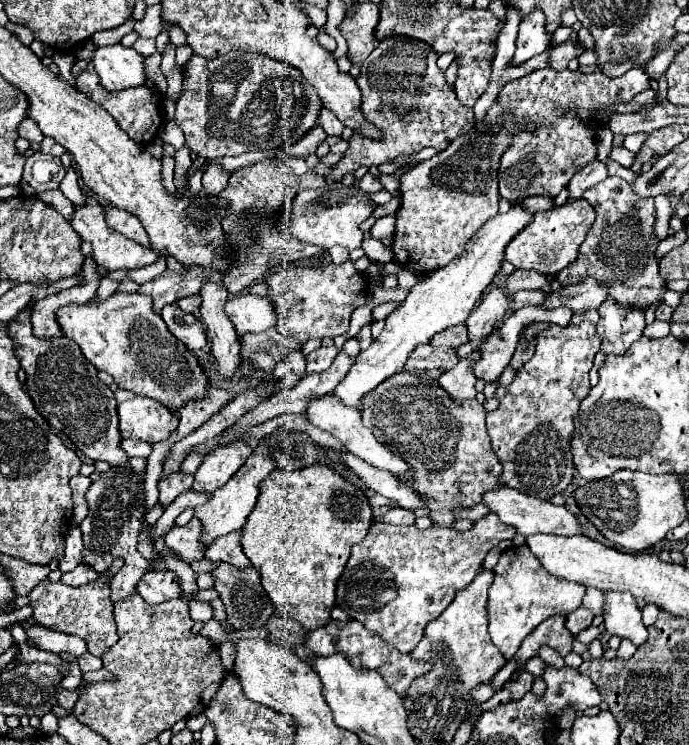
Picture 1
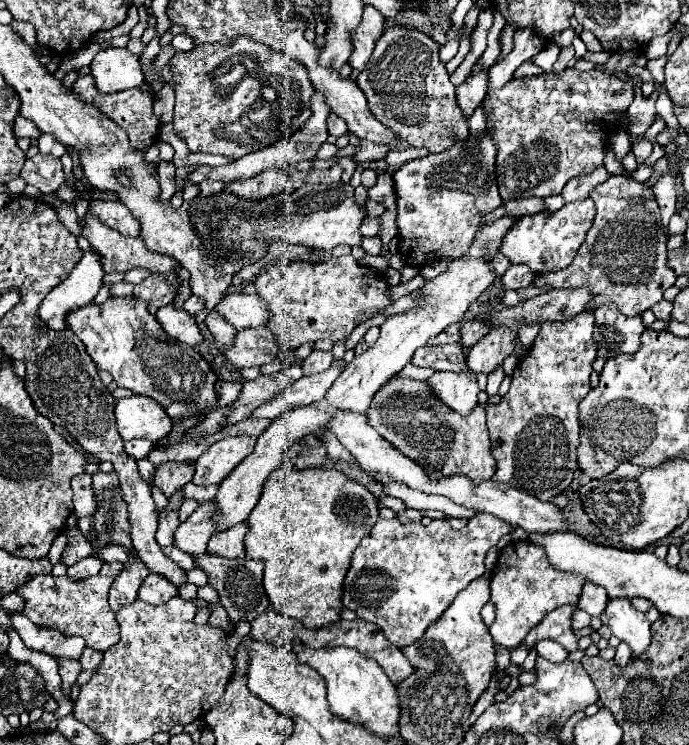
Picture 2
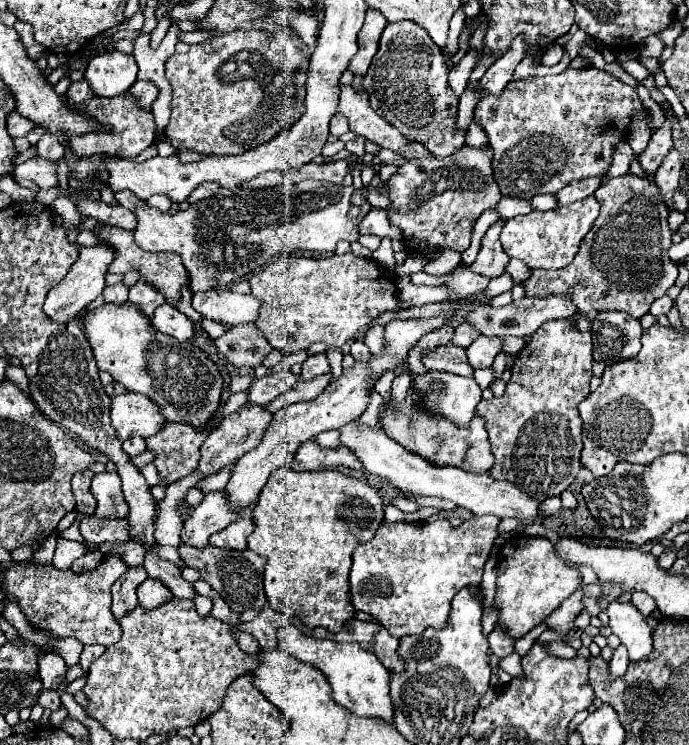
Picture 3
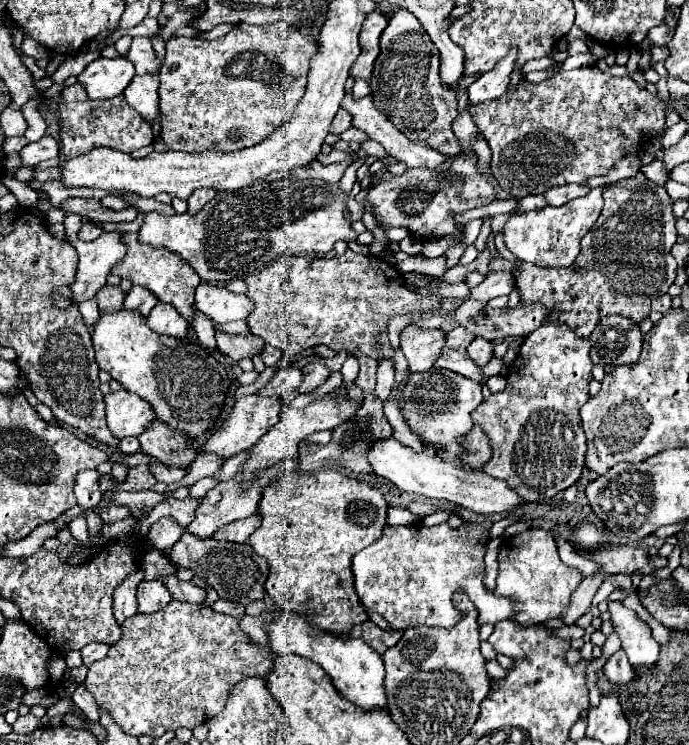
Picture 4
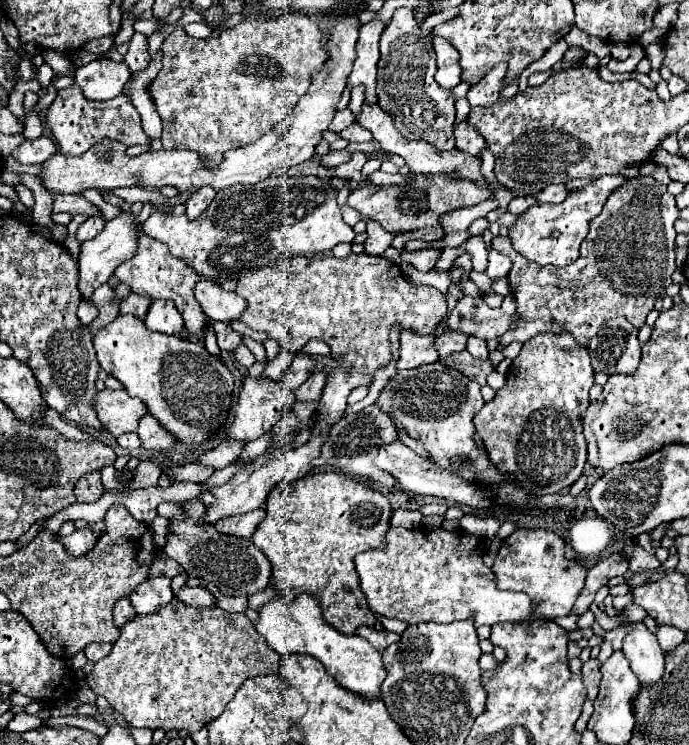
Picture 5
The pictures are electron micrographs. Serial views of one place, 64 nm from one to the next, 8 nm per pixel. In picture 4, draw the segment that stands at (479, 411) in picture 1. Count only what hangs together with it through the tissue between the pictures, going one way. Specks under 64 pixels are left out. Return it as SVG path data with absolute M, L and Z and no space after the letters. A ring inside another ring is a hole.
M474 426L472 432L468 432L468 436L464 436L464 440L460 440L462 444L466 444L466 462L472 466L472 468L482 468L492 452L490 452L490 444L488 444L488 438L484 434L484 430L480 426Z

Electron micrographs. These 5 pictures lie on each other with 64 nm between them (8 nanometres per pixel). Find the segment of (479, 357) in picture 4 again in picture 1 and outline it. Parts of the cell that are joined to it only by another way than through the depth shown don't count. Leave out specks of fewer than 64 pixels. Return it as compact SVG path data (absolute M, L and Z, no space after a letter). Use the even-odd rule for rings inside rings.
M526 306L516 310L510 318L506 318L502 322L500 328L496 328L480 346L478 346L478 354L480 358L474 364L474 374L478 378L484 378L486 382L492 382L496 378L500 378L502 370L508 366L508 362L512 360L514 348L518 344L518 336L524 328L524 324L530 322L554 322L560 326L566 326L572 318L572 310L568 308L556 308L552 312L536 308L536 306Z

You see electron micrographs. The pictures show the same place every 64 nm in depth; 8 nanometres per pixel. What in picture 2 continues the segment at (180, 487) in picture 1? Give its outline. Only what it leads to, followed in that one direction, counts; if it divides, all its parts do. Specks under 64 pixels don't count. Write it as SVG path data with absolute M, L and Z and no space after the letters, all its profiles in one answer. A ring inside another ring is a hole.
M170 460L170 462L156 466L154 484L166 496L172 496L174 490L178 490L180 486L184 486L192 480L192 472L194 472L194 464L190 460L184 460L184 462L172 462Z

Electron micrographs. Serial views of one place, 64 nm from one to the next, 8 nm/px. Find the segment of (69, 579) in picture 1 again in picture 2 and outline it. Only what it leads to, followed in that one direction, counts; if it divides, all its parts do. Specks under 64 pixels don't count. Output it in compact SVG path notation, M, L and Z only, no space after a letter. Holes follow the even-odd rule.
M86 556L86 558L82 558L82 560L78 560L76 564L72 564L72 566L68 566L68 576L72 578L72 580L84 580L84 578L90 578L90 576L94 576L94 574L98 574L98 570L102 568L102 560L100 558L96 558L96 556Z

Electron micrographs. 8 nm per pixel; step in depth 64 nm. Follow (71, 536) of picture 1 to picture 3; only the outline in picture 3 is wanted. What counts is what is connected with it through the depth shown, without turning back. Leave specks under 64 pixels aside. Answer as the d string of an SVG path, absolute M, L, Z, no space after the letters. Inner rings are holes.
M136 541L127 542L105 542L99 545L98 549L103 556L118 554L128 566L142 566L144 563L145 549Z

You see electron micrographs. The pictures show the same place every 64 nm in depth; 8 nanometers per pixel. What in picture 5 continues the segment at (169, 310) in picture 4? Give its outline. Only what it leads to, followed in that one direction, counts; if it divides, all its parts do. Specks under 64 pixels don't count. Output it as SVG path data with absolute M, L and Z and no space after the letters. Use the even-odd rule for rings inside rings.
M154 300L144 324L162 334L180 334L182 330L182 316L170 300Z

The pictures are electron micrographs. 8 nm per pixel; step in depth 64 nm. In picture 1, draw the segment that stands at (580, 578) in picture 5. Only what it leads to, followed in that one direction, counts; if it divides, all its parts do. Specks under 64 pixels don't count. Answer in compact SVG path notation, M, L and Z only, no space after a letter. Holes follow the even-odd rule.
M512 546L502 552L498 564L494 566L494 582L488 592L488 618L490 636L500 652L510 660L522 640L552 614L570 614L576 610L584 598L584 586L554 576L544 570L538 556L534 556L526 546Z

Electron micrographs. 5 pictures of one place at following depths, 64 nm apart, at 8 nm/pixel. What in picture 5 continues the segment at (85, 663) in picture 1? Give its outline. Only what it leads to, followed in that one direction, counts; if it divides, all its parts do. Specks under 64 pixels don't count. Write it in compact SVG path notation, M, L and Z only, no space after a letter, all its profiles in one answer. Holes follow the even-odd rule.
M88 644L88 648L84 648L84 654L88 660L98 662L100 658L108 656L112 652L112 644Z

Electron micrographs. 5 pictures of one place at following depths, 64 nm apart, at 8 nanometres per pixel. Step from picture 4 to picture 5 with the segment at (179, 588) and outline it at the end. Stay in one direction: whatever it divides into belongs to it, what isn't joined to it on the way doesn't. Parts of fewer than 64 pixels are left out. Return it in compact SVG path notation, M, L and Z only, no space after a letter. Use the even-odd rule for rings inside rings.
M184 586L178 592L178 598L184 604L194 606L194 608L212 608L212 606L216 606L216 596L208 588L202 588L202 586L196 586L196 588Z

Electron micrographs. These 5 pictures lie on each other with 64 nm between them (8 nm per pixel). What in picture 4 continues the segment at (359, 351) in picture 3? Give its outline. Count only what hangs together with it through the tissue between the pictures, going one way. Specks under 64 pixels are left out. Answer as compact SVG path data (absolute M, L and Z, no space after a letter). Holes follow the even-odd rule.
M354 352L359 363L359 373L355 383L362 388L364 394L364 402L358 408L358 412L342 422L340 426L336 426L332 430L332 440L324 446L300 446L300 470L308 470L308 472L316 472L316 470L340 470L340 472L352 472L352 474L374 474L372 464L368 462L368 448L372 448L372 444L376 440L386 440L392 436L392 426L388 424L384 410L382 410L382 400L375 394L376 371L378 362L368 356L364 356L362 352Z

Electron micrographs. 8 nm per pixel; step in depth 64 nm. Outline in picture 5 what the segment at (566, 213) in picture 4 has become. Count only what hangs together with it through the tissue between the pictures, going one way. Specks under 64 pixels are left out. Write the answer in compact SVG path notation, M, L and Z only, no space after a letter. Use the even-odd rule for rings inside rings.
M616 174L616 176L600 176L586 184L584 188L572 190L564 202L560 204L534 204L524 214L518 216L518 222L510 228L512 246L532 262L538 264L554 264L566 266L578 258L578 248L588 234L588 222L596 218L608 200L608 196L624 186L630 178ZM550 232L558 232L560 236L550 236Z

